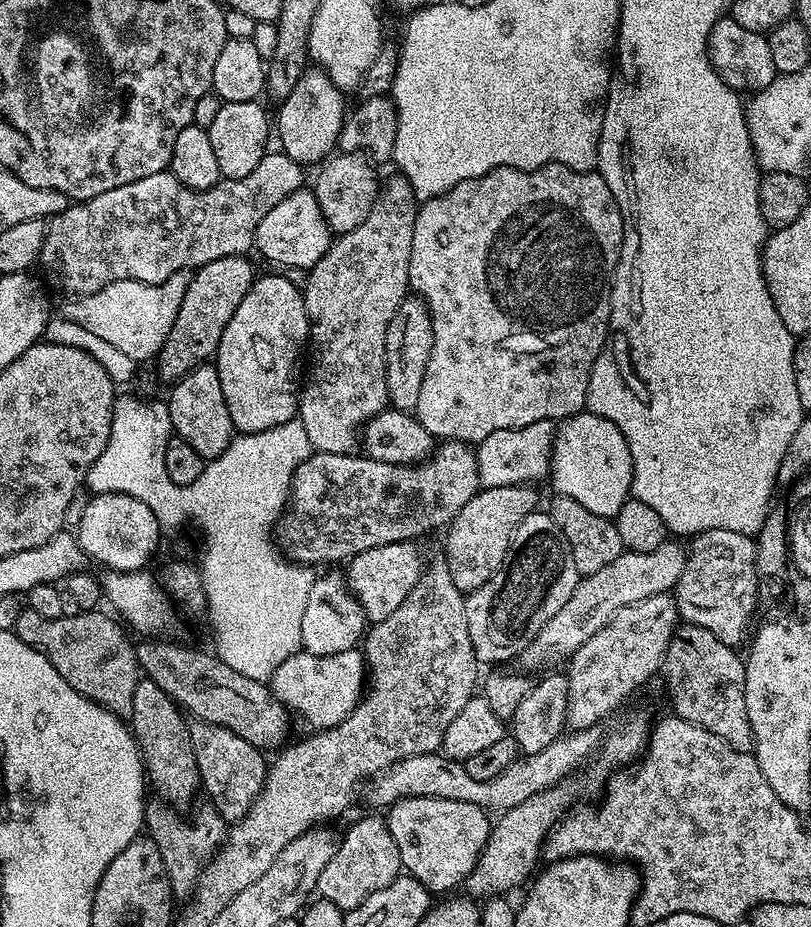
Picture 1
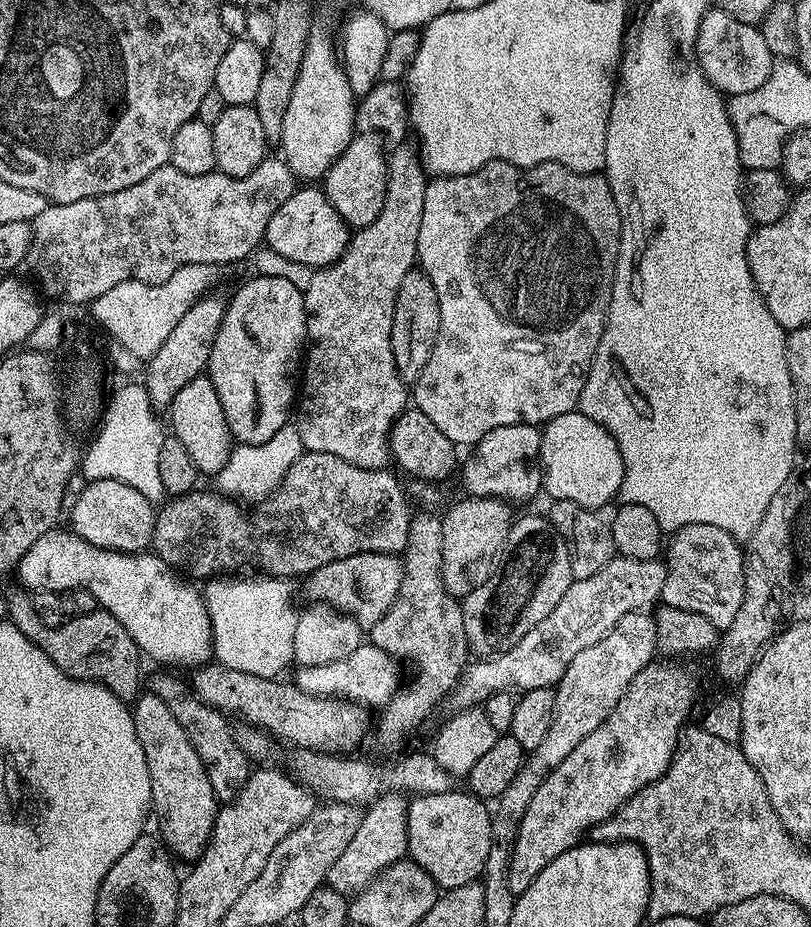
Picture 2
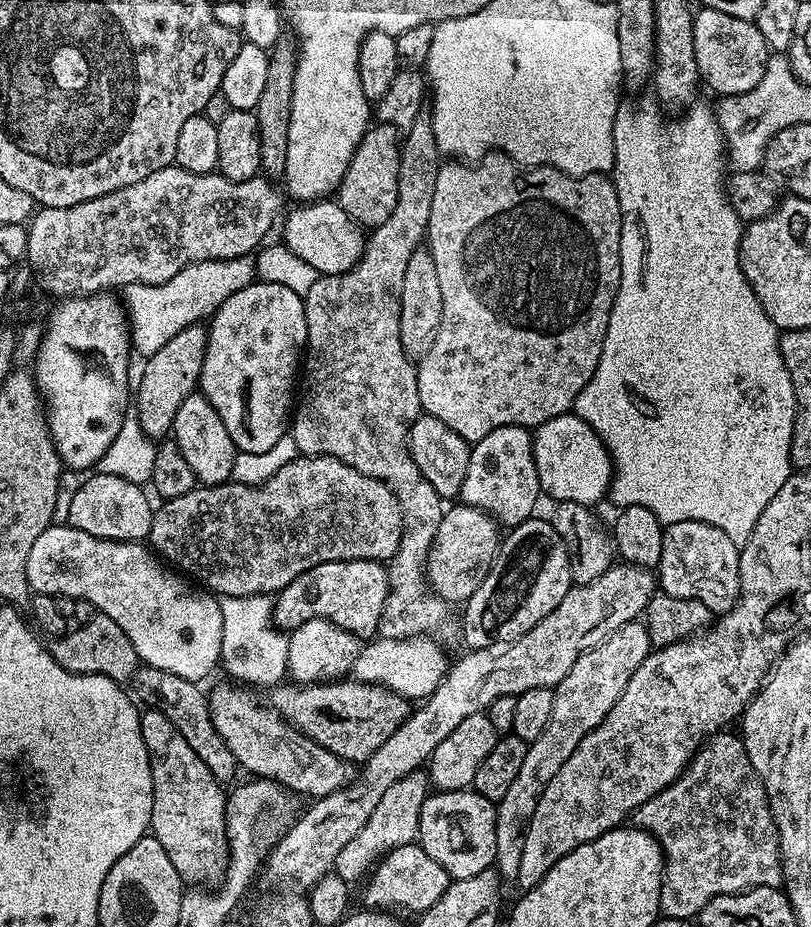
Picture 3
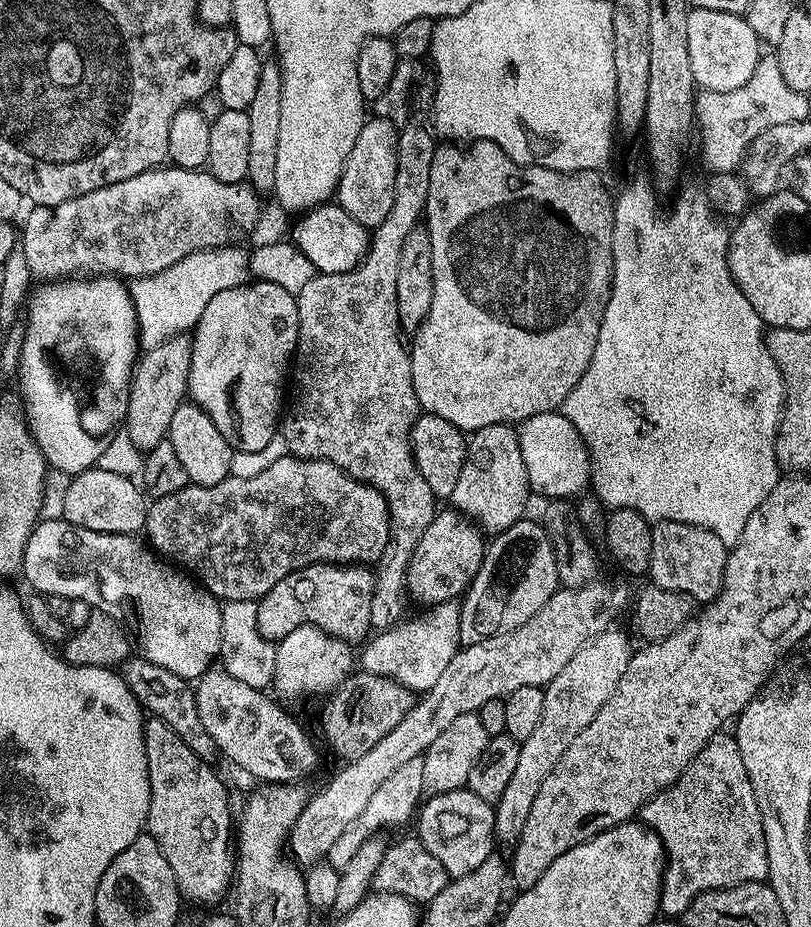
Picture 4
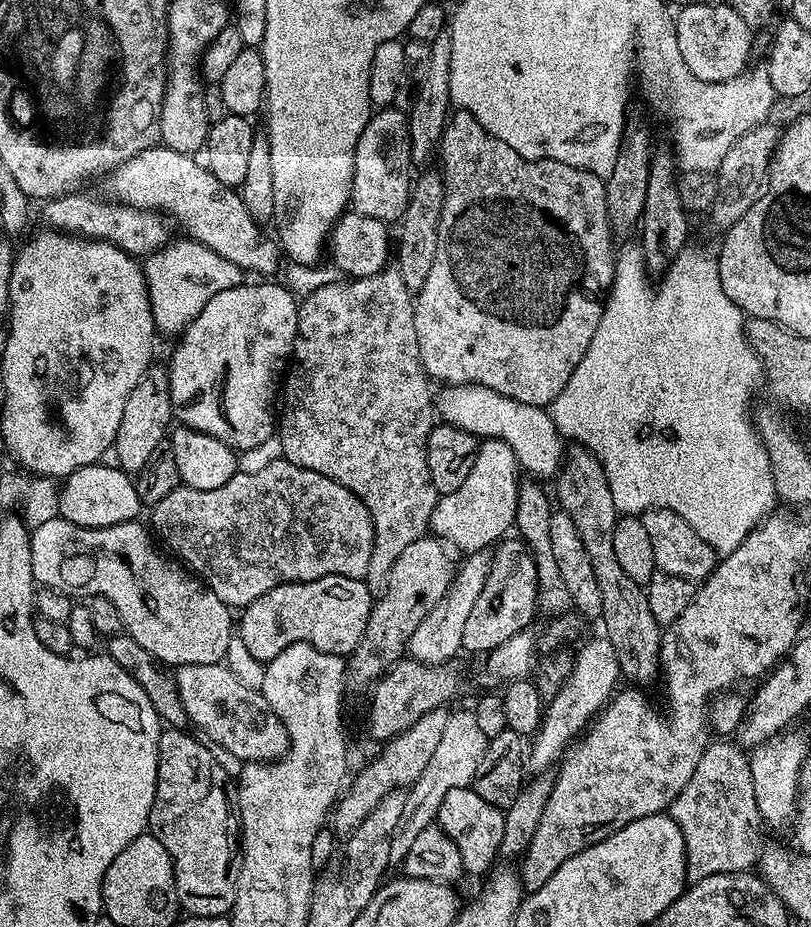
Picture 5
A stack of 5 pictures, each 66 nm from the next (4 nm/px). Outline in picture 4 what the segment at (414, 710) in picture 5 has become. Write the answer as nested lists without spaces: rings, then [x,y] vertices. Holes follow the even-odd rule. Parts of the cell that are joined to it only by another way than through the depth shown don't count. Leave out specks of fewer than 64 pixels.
[[[360,670],[349,675],[333,693],[332,699],[324,716],[324,726],[337,754],[344,762],[351,762],[362,758],[366,750],[382,742],[382,738],[406,718],[414,705],[414,692],[390,676],[375,676],[372,672]]]

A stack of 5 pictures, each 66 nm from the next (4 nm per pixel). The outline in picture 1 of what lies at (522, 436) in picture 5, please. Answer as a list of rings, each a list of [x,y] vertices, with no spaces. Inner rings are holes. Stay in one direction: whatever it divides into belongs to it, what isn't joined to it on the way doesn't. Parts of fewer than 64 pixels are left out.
[[[590,411],[559,421],[552,447],[552,492],[574,498],[593,514],[616,517],[632,491],[630,446],[614,422]]]

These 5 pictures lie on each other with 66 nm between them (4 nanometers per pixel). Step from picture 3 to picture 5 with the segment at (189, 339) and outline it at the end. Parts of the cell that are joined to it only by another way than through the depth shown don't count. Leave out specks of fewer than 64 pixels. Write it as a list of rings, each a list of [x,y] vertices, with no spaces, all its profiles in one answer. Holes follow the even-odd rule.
[[[164,366],[156,367],[149,367],[148,373],[141,378],[138,386],[130,390],[130,398],[126,398],[126,407],[122,410],[122,422],[118,422],[114,445],[115,463],[129,474],[138,473],[142,466],[146,466],[151,452],[166,439],[174,424],[168,370]]]

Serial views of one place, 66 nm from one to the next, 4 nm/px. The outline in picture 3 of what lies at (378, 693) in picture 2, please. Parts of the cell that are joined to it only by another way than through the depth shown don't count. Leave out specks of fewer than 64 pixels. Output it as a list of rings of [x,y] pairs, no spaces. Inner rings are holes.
[[[428,634],[403,638],[380,636],[373,639],[361,647],[351,668],[351,675],[365,684],[383,684],[391,692],[397,692],[409,701],[423,701],[440,685],[441,678],[450,667],[449,657],[444,657],[443,650],[432,639]]]

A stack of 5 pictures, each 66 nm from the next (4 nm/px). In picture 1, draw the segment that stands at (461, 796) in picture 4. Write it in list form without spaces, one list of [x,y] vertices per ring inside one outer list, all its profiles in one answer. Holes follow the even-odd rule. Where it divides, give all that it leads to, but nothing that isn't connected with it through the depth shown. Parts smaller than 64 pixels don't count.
[[[406,797],[397,801],[386,812],[388,829],[394,838],[394,846],[398,846],[403,871],[422,882],[422,886],[426,886],[433,894],[448,892],[451,888],[458,887],[464,879],[467,881],[471,877],[488,837],[492,835],[492,824],[488,816],[485,809],[470,802],[434,797]]]

